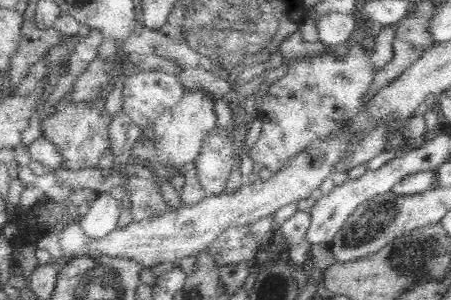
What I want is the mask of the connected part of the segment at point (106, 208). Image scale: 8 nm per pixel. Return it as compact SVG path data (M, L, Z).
M109 189L99 195L82 221L81 227L86 232L86 235L98 239L110 235L117 228L119 204L120 201L110 194Z

